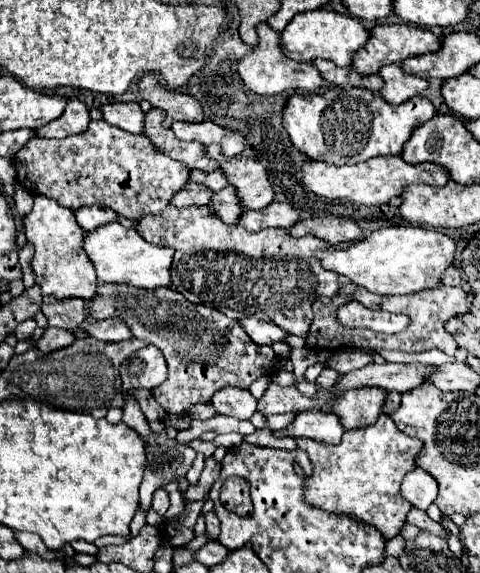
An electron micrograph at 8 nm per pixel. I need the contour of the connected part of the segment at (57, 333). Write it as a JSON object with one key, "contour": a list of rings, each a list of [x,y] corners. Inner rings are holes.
{"contour":[[[46,328],[42,338],[36,342],[36,348],[44,354],[50,354],[54,350],[60,350],[62,346],[68,346],[70,342],[74,342],[74,336],[72,332],[66,332],[62,328]]]}

